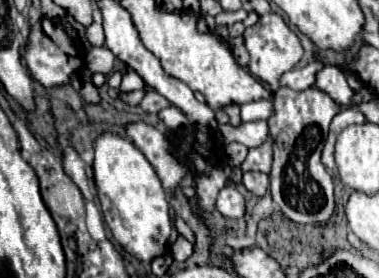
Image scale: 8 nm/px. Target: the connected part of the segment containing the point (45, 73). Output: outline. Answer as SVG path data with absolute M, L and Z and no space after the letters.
M43 17L43 23L35 23L31 27L29 33L29 47L23 53L25 65L29 69L29 73L43 85L43 87L55 87L55 85L63 85L69 83L69 75L73 75L75 71L81 69L83 65L83 55L77 47L75 51L75 43L71 41L71 37L67 37L67 33L63 31L61 25L57 25L55 21L51 21L49 17Z

